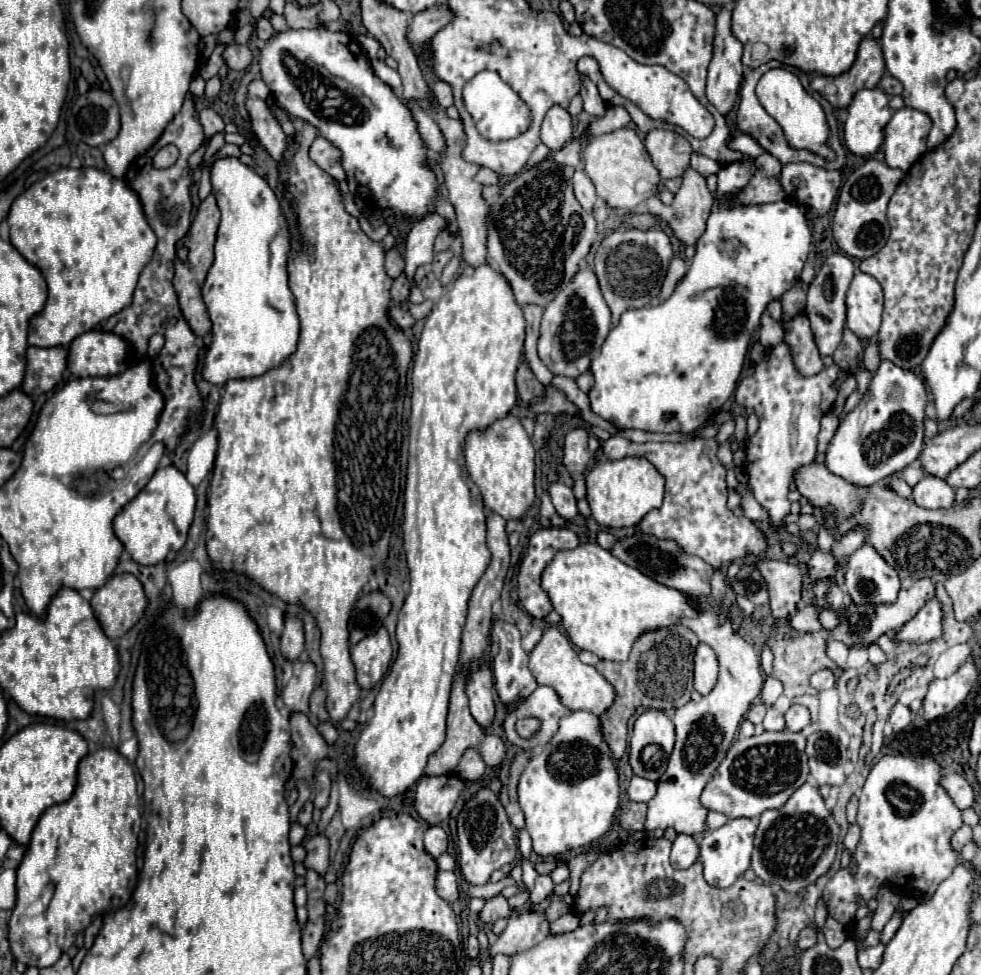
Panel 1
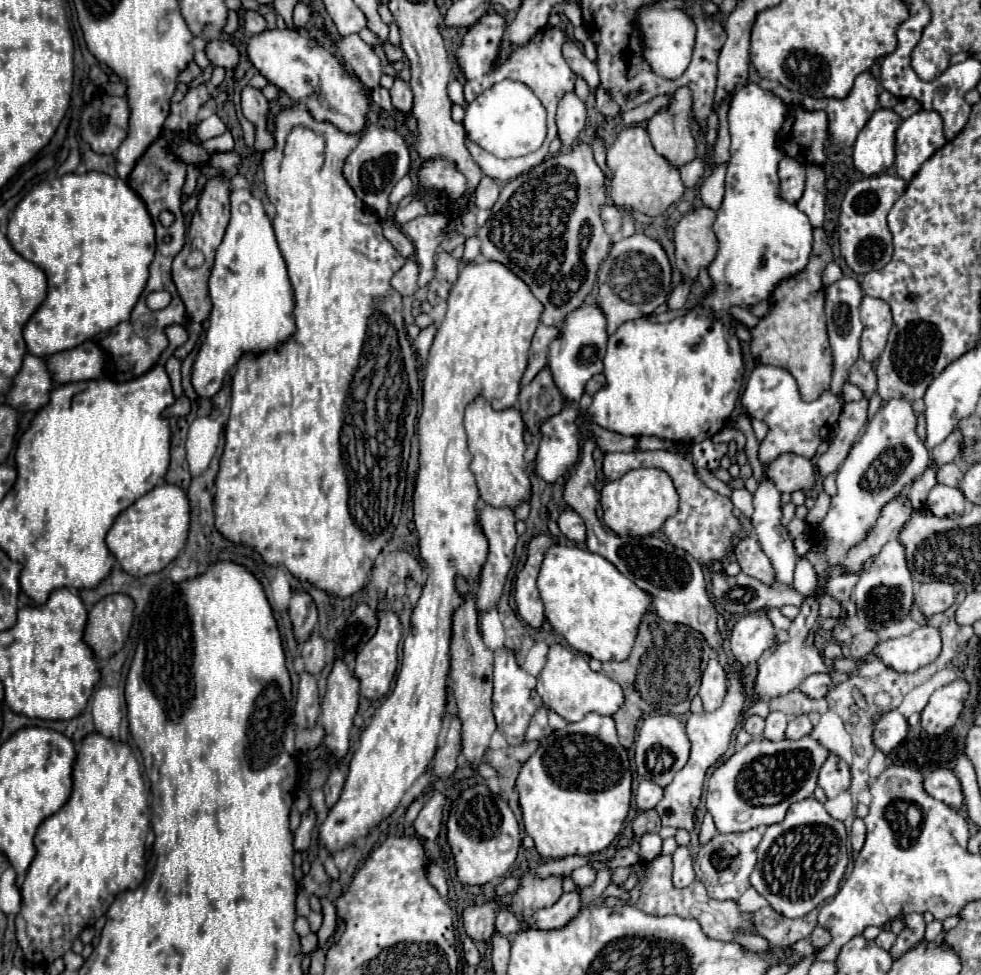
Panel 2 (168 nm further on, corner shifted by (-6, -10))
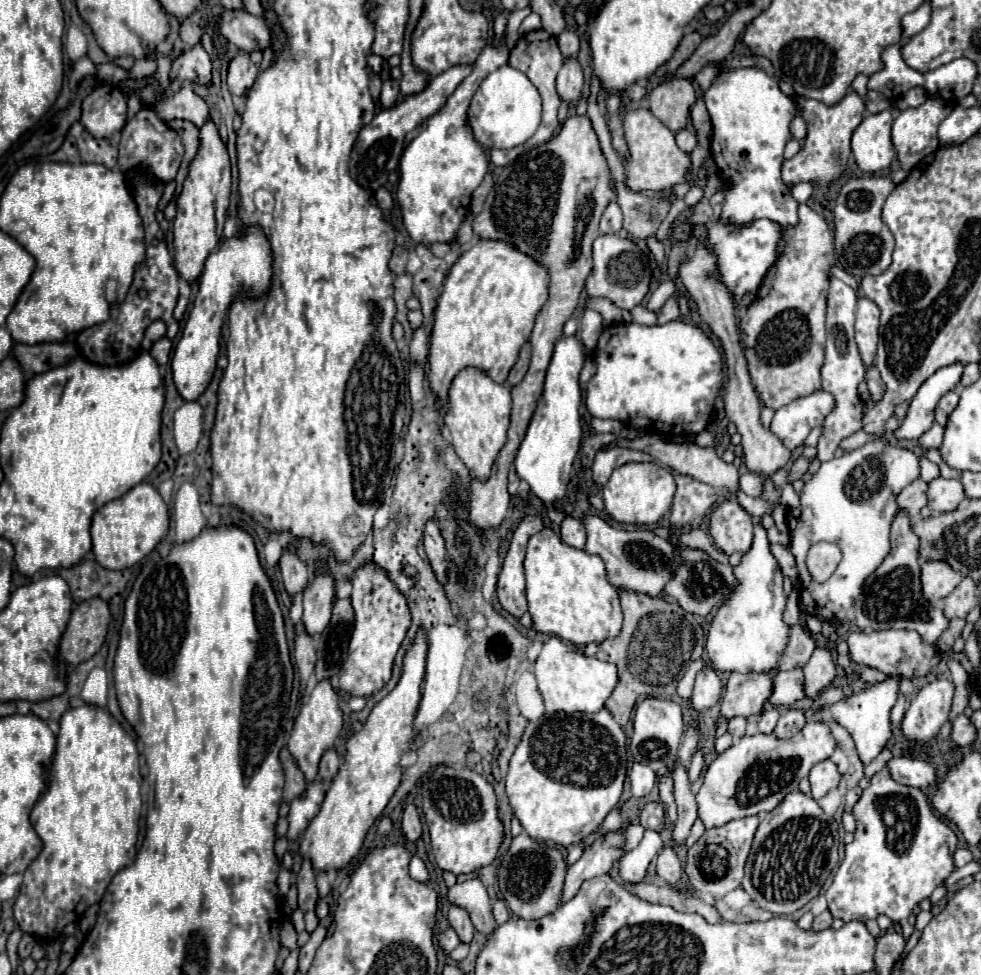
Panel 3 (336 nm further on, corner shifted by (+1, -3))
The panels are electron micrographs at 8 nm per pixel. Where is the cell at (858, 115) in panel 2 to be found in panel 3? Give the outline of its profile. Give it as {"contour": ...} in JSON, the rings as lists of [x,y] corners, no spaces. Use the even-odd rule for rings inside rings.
{"contour":[[[850,90],[840,100],[840,104],[836,104],[832,108],[828,108],[826,104],[820,104],[818,100],[806,100],[806,98],[798,98],[796,106],[798,106],[798,114],[808,124],[808,134],[806,134],[802,150],[794,158],[790,158],[782,164],[782,180],[788,186],[800,184],[800,182],[828,186],[830,182],[838,180],[848,170],[848,160],[852,154],[850,138],[852,138],[852,132],[856,130],[856,126],[864,118],[864,110],[866,110],[864,100],[860,100],[860,96],[856,96],[856,92]]]}

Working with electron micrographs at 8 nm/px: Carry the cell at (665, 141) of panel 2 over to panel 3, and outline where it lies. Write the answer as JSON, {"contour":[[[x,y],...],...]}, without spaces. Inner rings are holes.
{"contour":[[[666,78],[650,92],[648,100],[654,116],[672,128],[672,132],[678,132],[688,122],[690,106],[696,102],[696,92],[688,78]]]}

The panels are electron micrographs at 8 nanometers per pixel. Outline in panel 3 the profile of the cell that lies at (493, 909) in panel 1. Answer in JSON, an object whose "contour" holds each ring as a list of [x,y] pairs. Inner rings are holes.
{"contour":[[[452,906],[450,912],[448,912],[448,924],[456,930],[460,942],[468,944],[472,940],[472,934],[474,934],[474,926],[470,922],[470,916],[466,910],[458,908],[458,906]]]}

